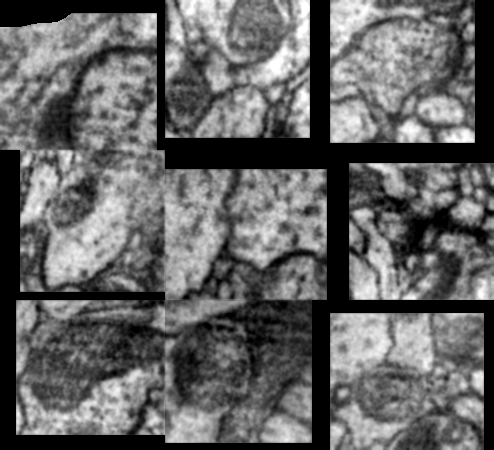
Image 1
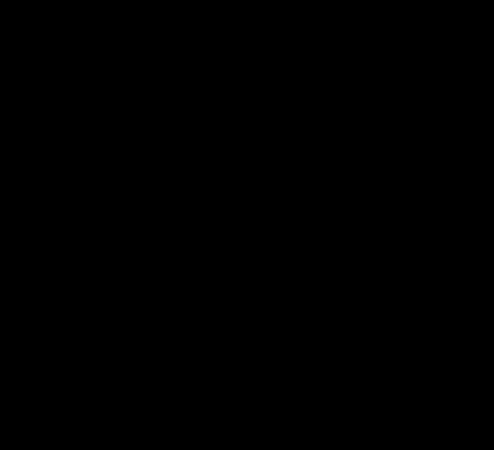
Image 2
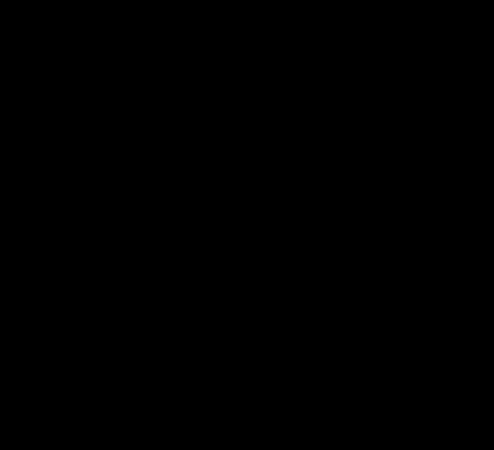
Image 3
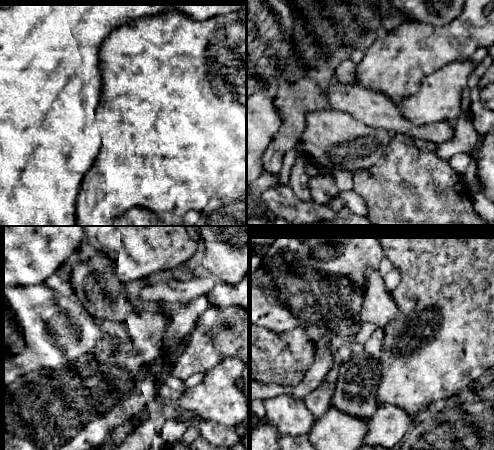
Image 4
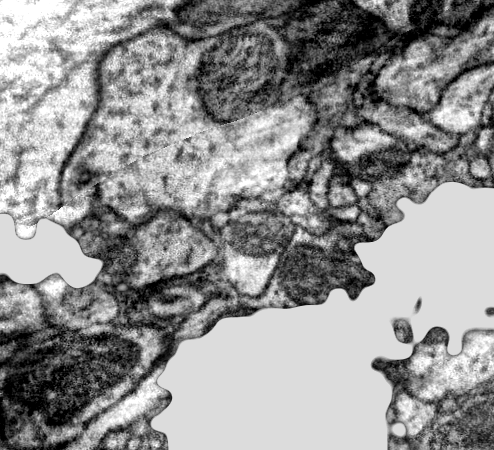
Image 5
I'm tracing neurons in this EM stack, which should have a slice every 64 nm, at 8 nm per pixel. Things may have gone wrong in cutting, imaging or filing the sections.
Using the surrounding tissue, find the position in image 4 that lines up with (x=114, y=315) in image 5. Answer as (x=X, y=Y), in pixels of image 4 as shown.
(x=102, y=346)

